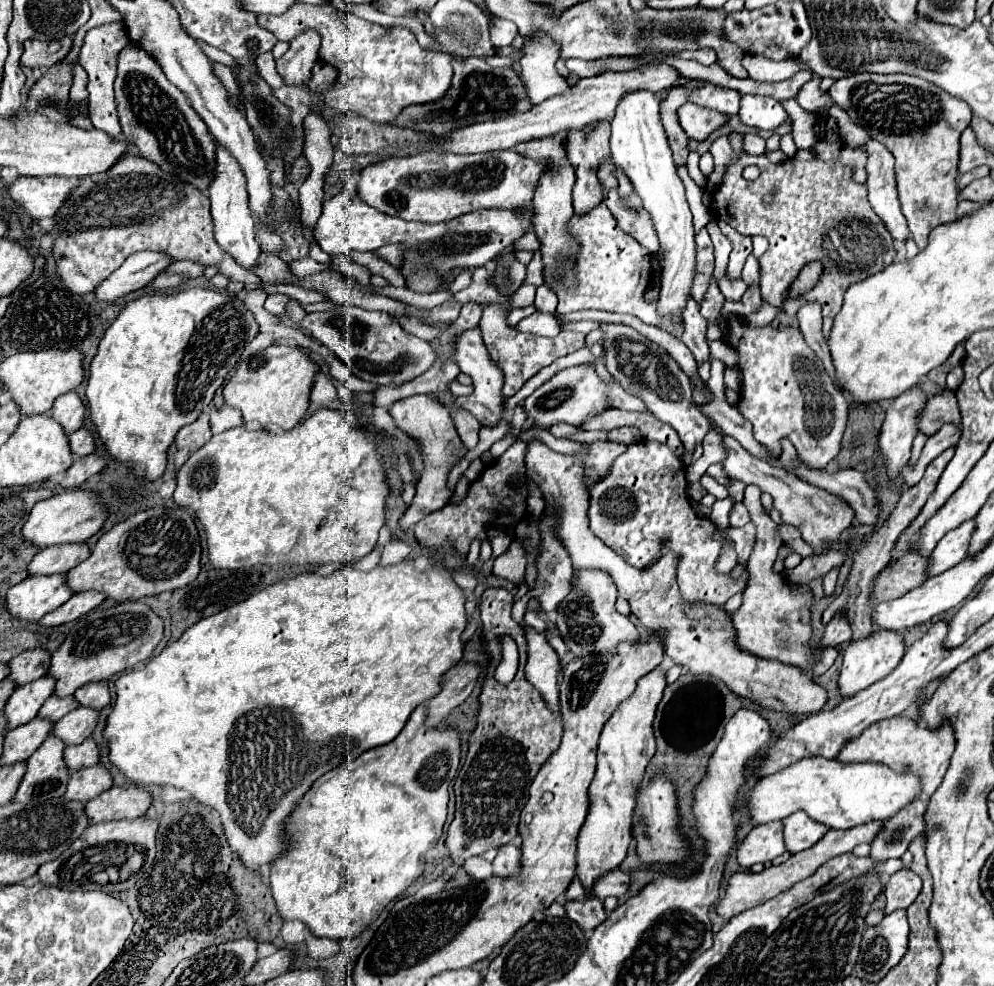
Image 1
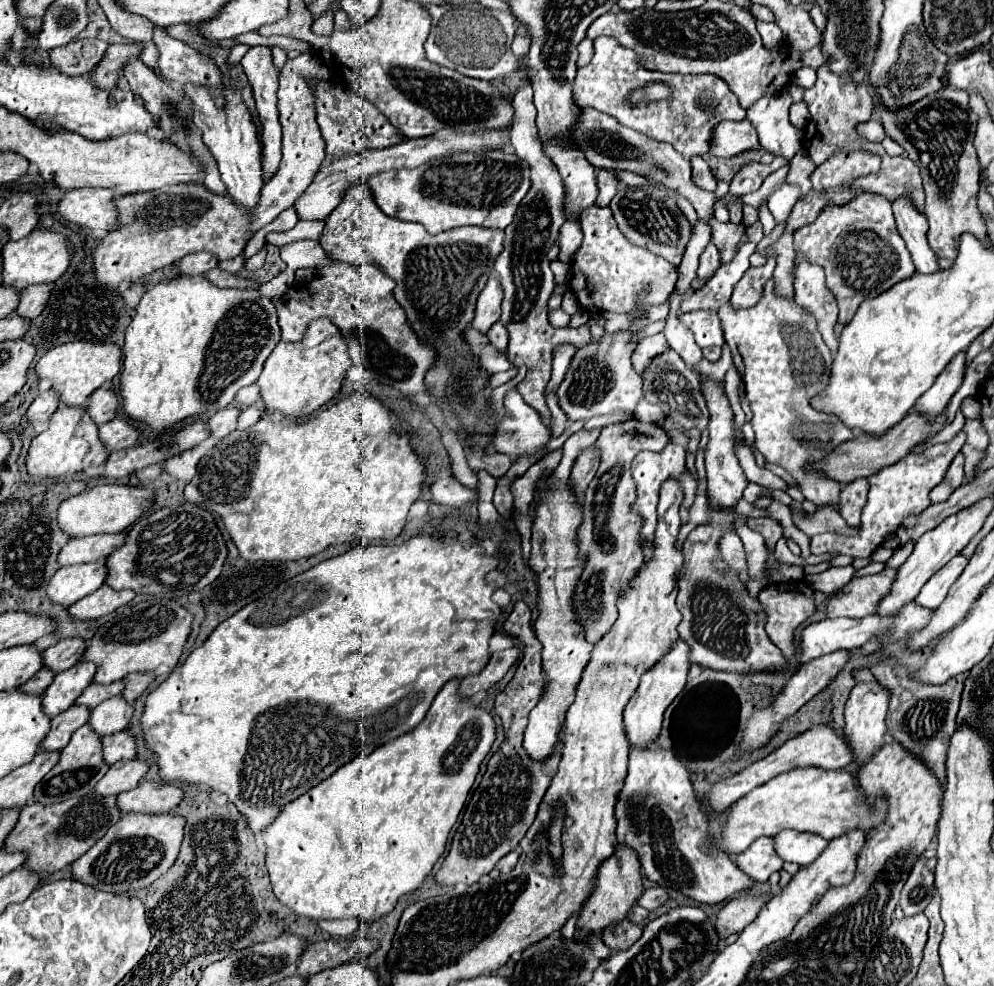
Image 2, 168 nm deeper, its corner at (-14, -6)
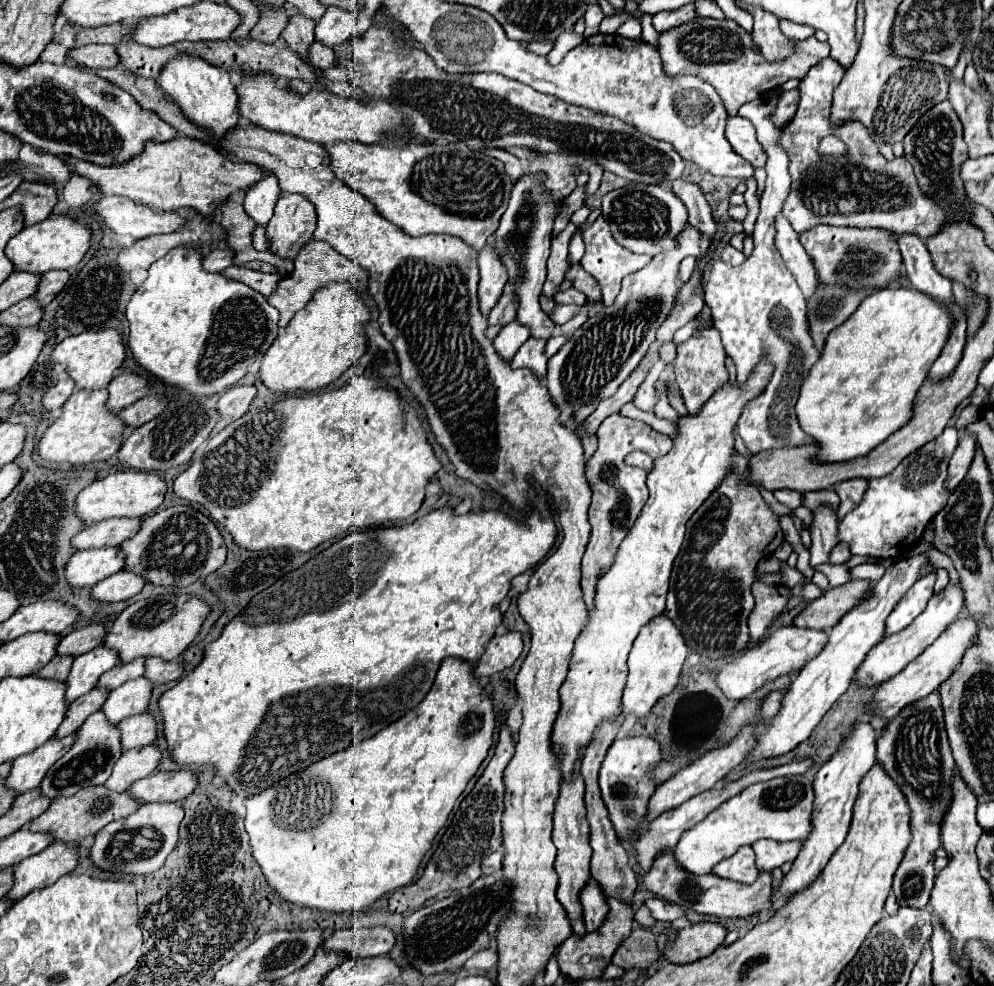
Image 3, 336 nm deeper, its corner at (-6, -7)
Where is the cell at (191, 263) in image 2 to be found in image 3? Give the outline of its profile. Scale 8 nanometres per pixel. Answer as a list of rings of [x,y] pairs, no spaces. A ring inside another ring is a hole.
[[[214,248],[210,254],[206,254],[204,258],[202,258],[202,268],[206,270],[206,272],[222,272],[224,268],[228,268],[228,266],[232,266],[232,250],[228,250],[228,248]]]

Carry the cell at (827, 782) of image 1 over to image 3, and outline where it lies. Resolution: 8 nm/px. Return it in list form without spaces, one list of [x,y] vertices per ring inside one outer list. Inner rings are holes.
[[[784,776],[748,786],[736,798],[722,802],[700,824],[682,834],[674,848],[676,860],[692,874],[706,874],[720,860],[732,856],[740,846],[752,844],[760,838],[778,842],[806,840],[812,832],[812,804],[814,788],[806,776]]]

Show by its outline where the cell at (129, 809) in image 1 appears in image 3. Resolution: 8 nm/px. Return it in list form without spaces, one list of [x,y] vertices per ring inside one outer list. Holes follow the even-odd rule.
[[[188,770],[154,772],[136,780],[126,792],[136,802],[180,802],[196,788],[196,774]]]

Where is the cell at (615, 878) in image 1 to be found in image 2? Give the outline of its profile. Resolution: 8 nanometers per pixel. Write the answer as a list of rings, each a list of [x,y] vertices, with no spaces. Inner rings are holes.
[[[652,887],[652,889],[644,891],[644,895],[638,899],[638,905],[646,907],[648,911],[654,911],[654,909],[662,907],[666,901],[668,901],[666,889],[664,887]]]

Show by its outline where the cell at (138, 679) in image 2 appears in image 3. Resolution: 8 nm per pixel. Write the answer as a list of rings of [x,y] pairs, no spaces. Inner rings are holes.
[[[148,658],[144,664],[144,678],[152,684],[166,684],[172,680],[178,680],[182,674],[182,666],[178,660],[166,662],[160,658]]]

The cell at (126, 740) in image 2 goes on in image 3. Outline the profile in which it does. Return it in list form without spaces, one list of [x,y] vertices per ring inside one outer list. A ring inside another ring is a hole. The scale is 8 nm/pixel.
[[[138,714],[138,716],[124,718],[124,722],[116,724],[116,728],[120,730],[122,752],[148,746],[156,738],[156,722],[150,714]]]

